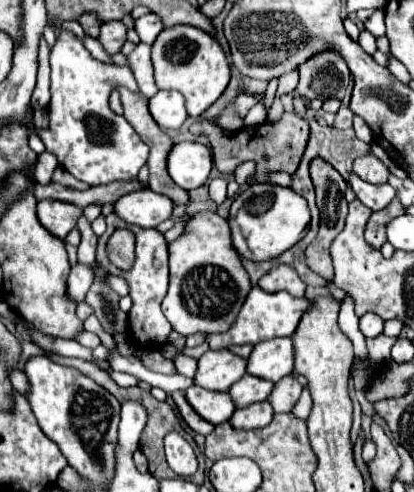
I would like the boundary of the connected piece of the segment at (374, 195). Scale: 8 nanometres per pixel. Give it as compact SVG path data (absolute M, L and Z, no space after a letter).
M355 173L349 175L349 185L355 191L357 199L363 205L367 205L371 211L383 209L395 197L395 189L389 183L385 183L385 185L367 185L367 181L361 181Z

